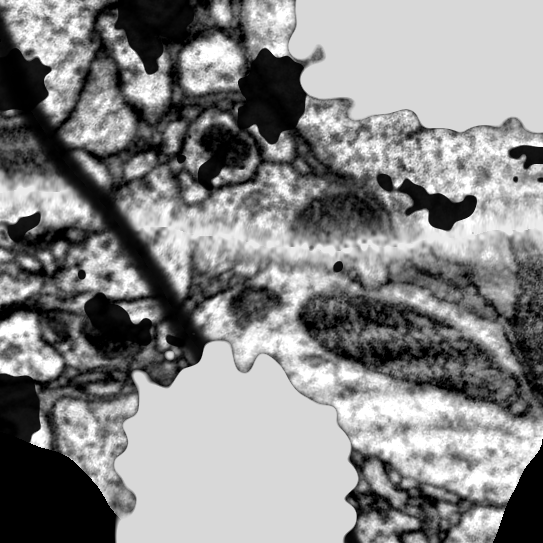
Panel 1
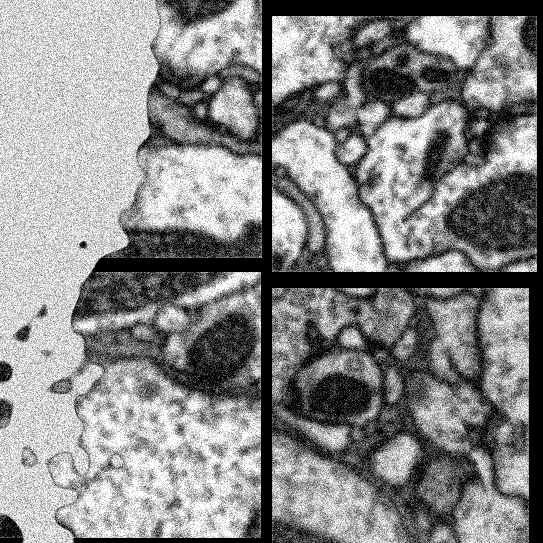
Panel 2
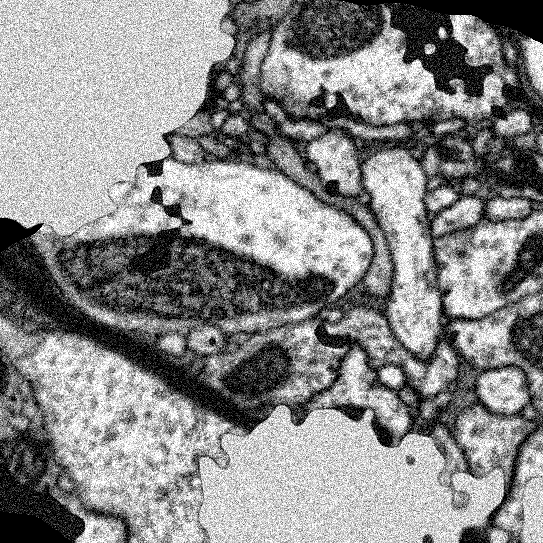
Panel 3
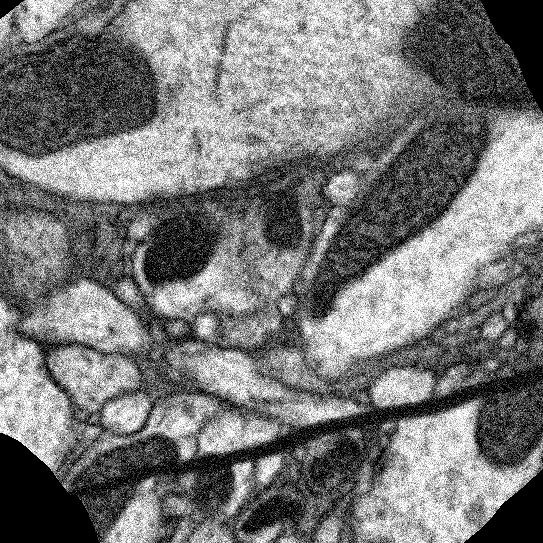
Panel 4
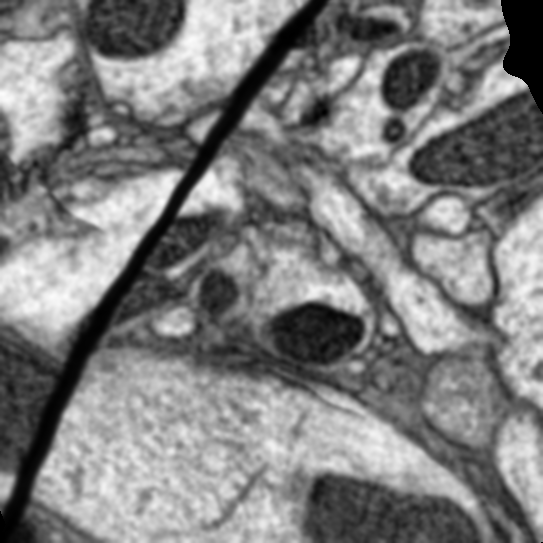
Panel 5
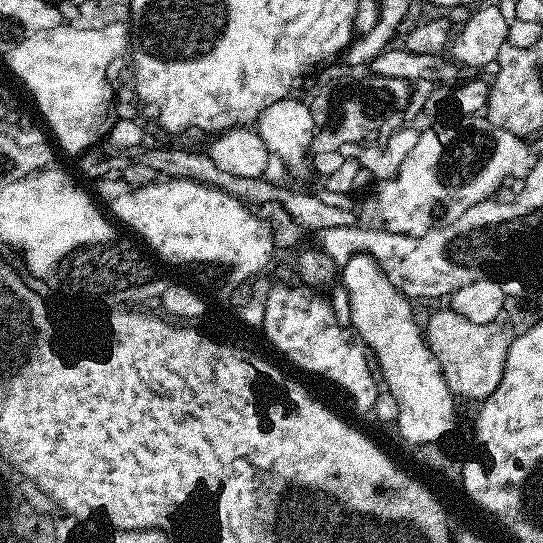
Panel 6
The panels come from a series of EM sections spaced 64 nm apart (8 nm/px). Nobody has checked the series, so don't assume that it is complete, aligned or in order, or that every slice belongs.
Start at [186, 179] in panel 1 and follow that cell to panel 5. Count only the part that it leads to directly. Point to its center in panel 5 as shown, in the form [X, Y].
[329, 253]

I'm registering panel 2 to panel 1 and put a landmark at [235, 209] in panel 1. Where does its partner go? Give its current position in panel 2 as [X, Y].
[306, 347]

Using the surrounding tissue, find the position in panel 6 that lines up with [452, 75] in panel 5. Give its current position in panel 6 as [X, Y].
[504, 162]

